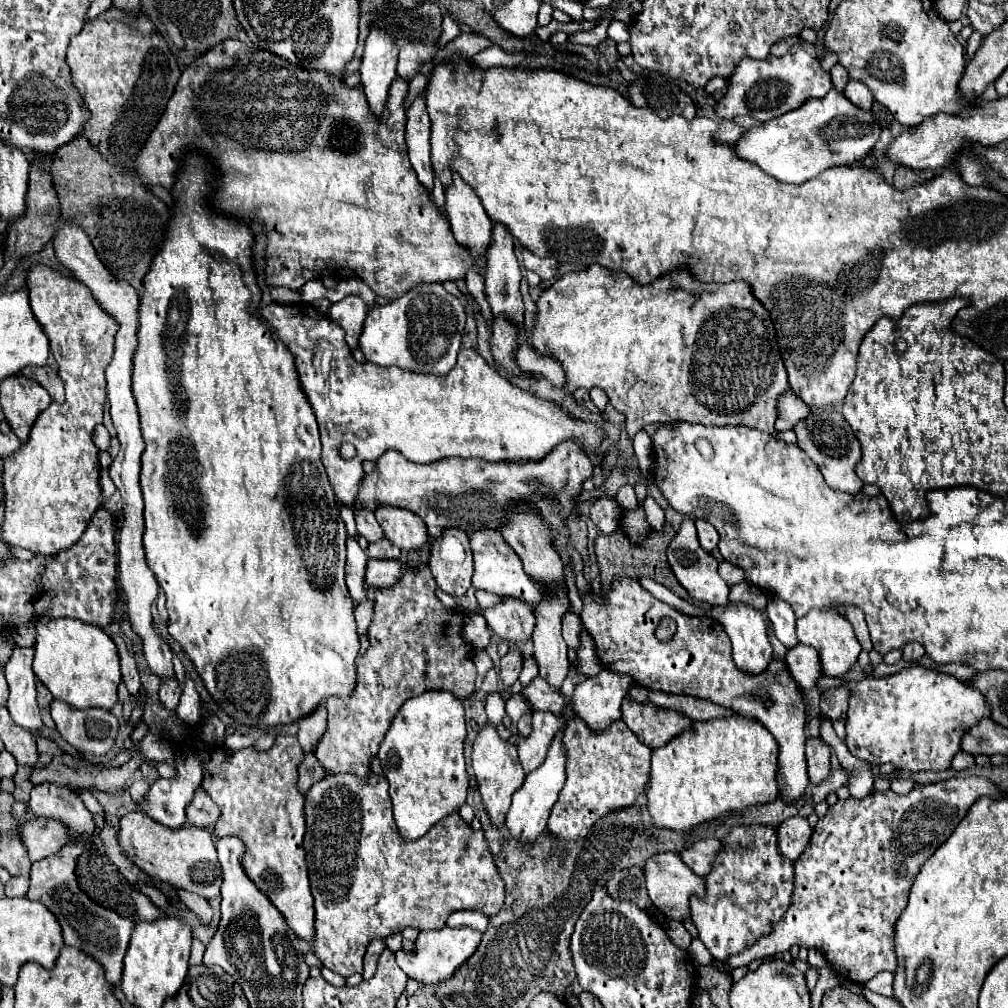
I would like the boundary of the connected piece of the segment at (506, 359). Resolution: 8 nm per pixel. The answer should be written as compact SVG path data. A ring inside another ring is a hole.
M496 317L494 319L494 329L492 329L492 355L494 359L506 367L508 373L518 373L520 367L514 363L514 349L516 349L516 327L502 319Z

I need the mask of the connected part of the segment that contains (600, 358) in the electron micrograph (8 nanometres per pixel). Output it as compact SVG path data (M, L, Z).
M590 265L578 273L566 273L560 277L550 289L546 289L536 301L538 307L538 323L532 331L534 347L542 355L550 355L558 359L566 371L566 393L574 393L576 389L604 389L610 403L616 411L626 415L626 431L631 442L634 435L646 425L672 425L678 421L684 423L702 423L702 425L746 425L764 433L774 435L774 421L778 417L778 399L788 391L788 377L780 357L780 349L776 345L776 329L768 317L768 311L760 301L756 301L752 287L746 281L732 283L704 283L692 275L688 267L678 267L674 271L664 273L660 279L650 285L638 285L624 271L612 271L602 265Z

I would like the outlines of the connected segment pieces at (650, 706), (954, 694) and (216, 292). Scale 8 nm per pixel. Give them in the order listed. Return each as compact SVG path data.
M624 699L622 721L634 731L634 735L650 749L664 747L680 731L688 731L694 723L690 717L676 709L664 709L654 703L634 703Z
M910 665L902 671L876 679L866 677L862 681L852 679L828 679L816 681L818 689L832 689L836 685L846 685L850 689L850 707L848 707L848 719L846 719L846 745L850 753L862 761L868 761L870 765L882 765L882 763L894 763L896 769L906 771L946 771L950 769L950 763L954 755L962 745L964 733L972 729L972 725L984 717L992 719L992 711L988 709L988 701L984 701L982 693L976 693L968 683L958 681L954 675L940 673L934 669L926 669L922 665Z
M190 153L184 159L180 177L172 187L176 199L176 211L168 237L162 243L160 253L154 257L148 275L144 277L144 295L140 301L138 321L138 349L134 353L132 391L138 403L140 429L146 441L142 453L140 487L144 493L144 549L146 561L152 569L160 589L166 595L168 609L168 633L180 643L186 657L194 663L206 691L218 703L234 723L248 727L276 727L298 723L300 717L314 713L328 697L350 697L356 687L356 657L358 657L358 633L354 621L354 601L344 581L346 567L346 529L340 517L340 503L328 483L324 465L320 461L320 433L310 403L300 391L294 357L282 341L270 331L270 327L258 317L260 289L252 271L252 233L236 219L220 217L208 209L208 193L212 191L212 169L200 153Z

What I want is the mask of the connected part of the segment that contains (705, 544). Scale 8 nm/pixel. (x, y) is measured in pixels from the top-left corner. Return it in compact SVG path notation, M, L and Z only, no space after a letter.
M696 519L696 527L698 527L698 541L700 541L702 549L712 551L712 549L718 545L718 533L716 533L716 527L710 525L710 523L704 521L704 519Z

